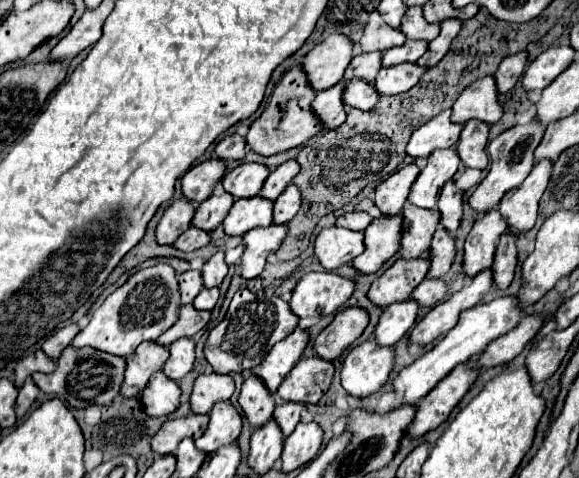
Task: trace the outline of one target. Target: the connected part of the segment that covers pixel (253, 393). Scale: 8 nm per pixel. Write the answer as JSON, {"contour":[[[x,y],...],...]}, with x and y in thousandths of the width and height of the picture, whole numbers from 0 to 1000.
{"contour":[[[434,787],[430,795],[420,799],[413,824],[413,849],[420,854],[420,870],[427,874],[434,895],[451,895],[454,887],[461,887],[475,854],[468,820],[444,787]]]}

